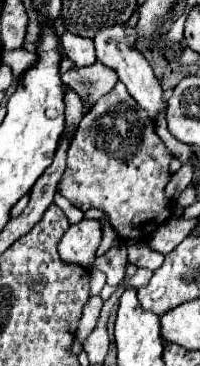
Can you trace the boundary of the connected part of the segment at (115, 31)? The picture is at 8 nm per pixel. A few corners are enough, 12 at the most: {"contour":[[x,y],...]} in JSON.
{"contour":[[121,25],[95,35],[97,59],[113,67],[155,123],[167,111],[151,65]]}

